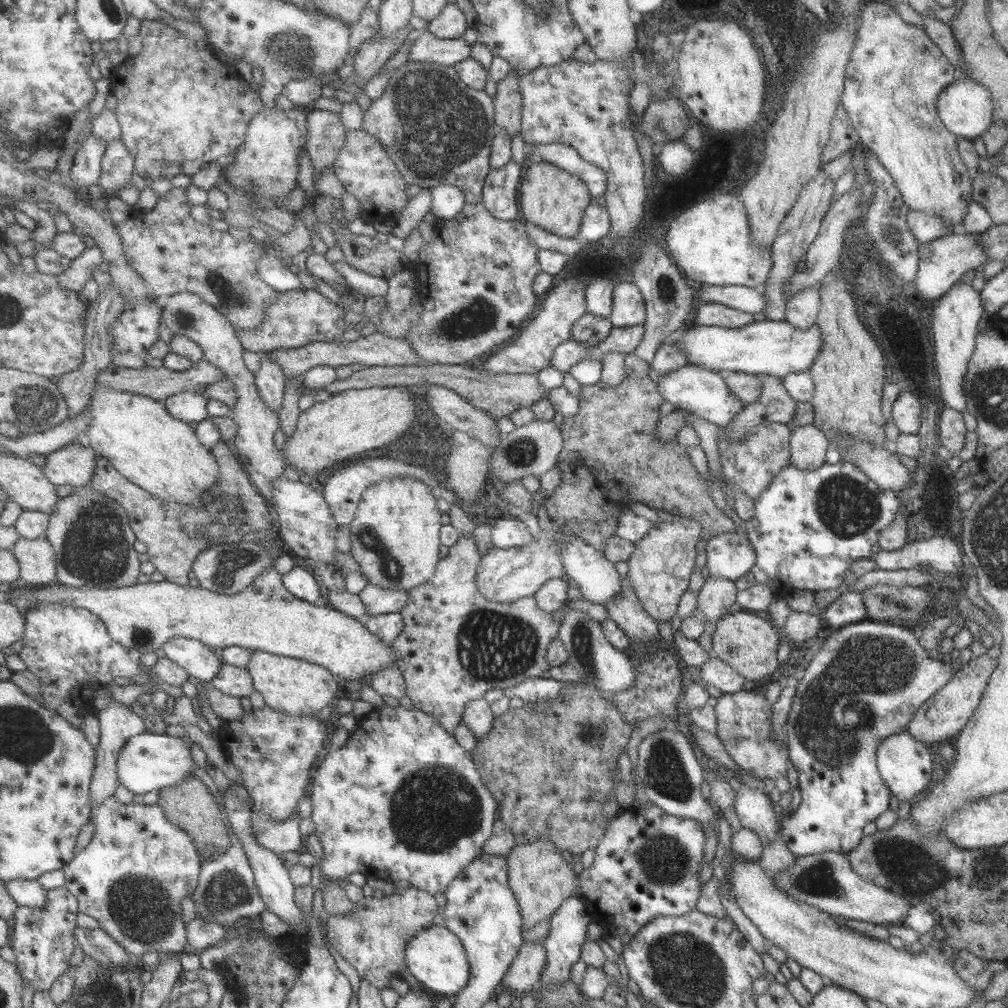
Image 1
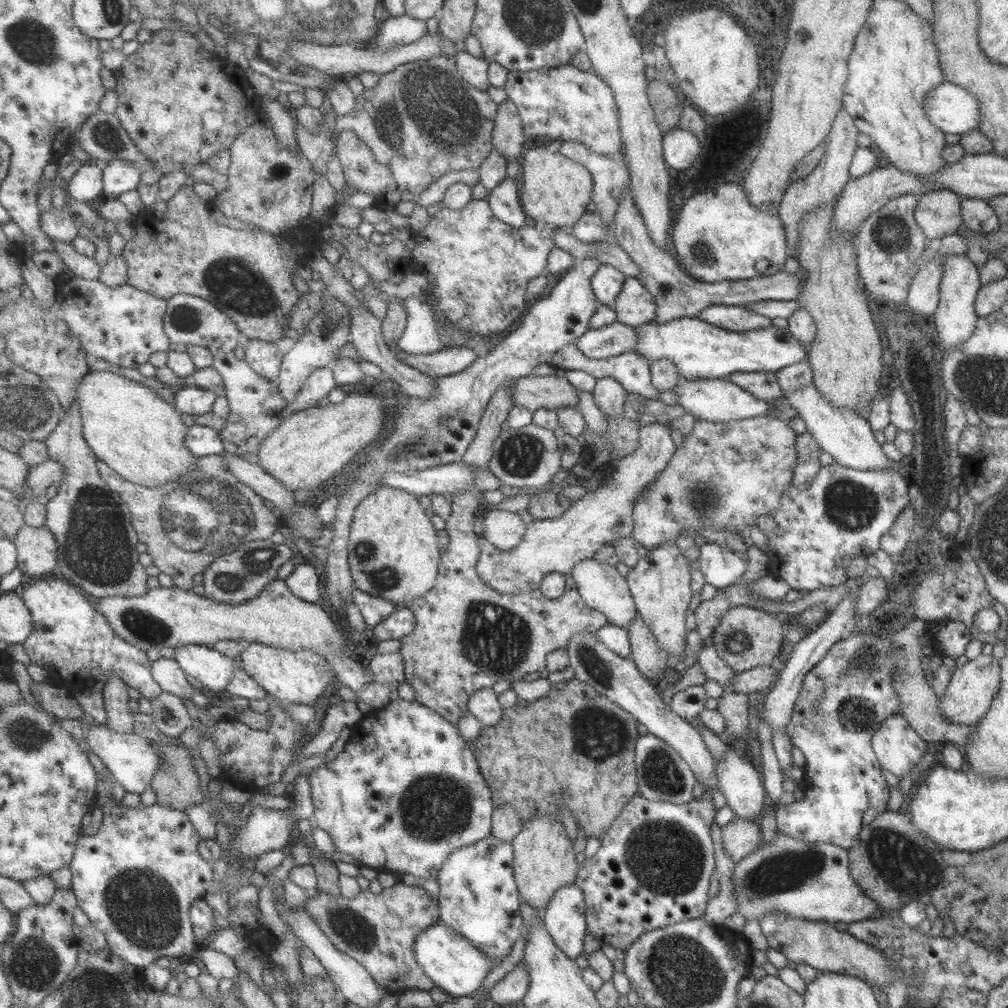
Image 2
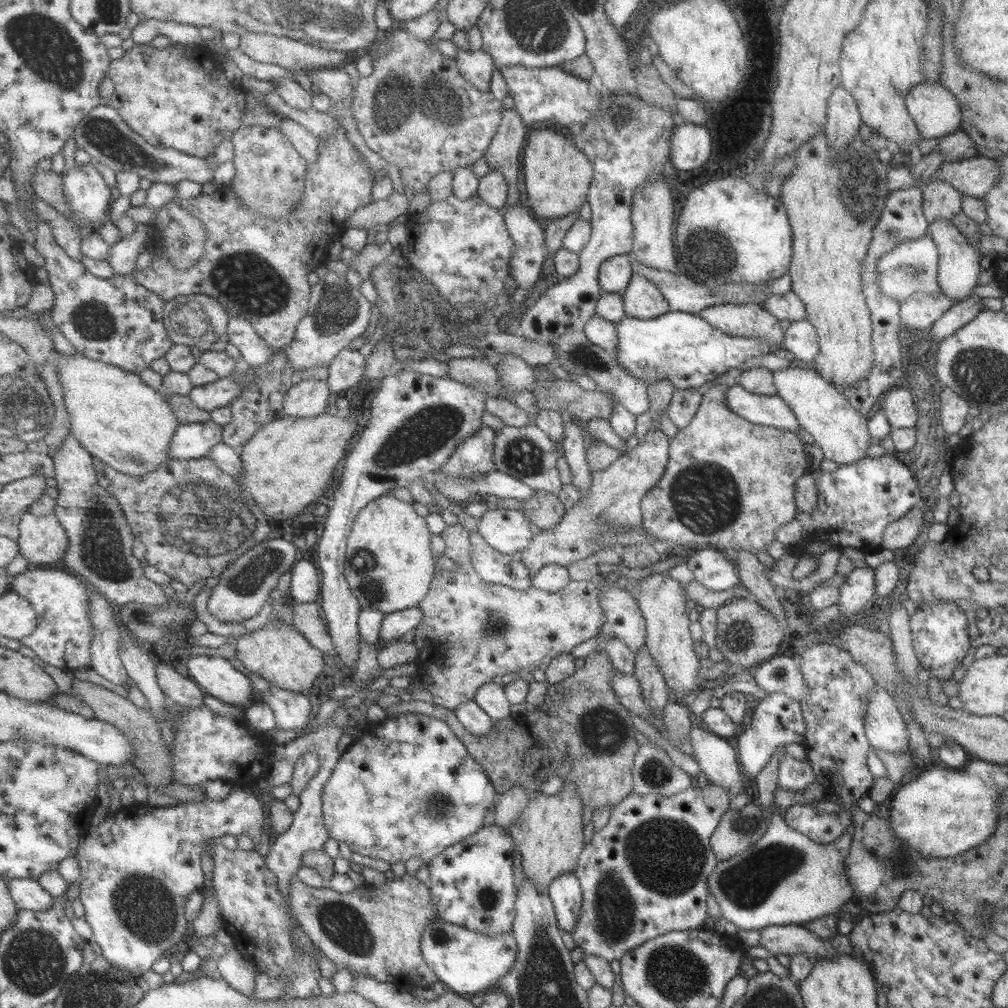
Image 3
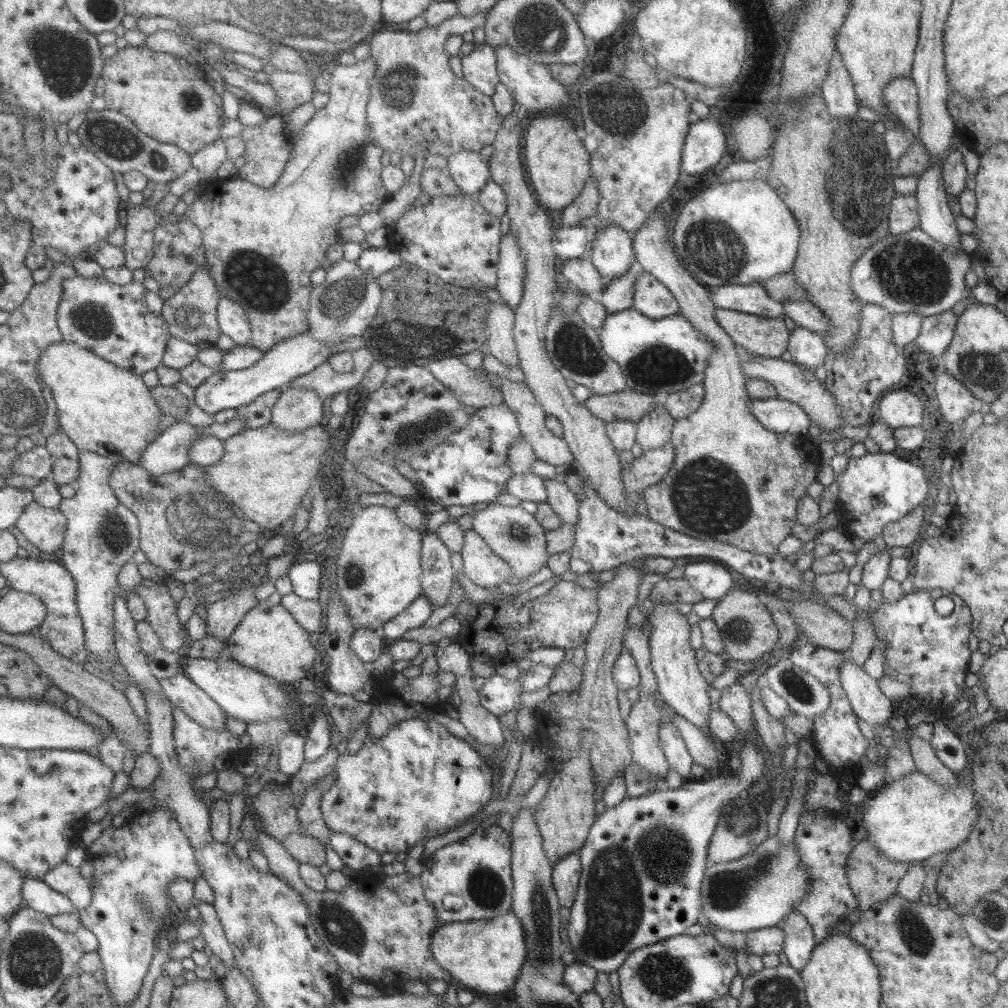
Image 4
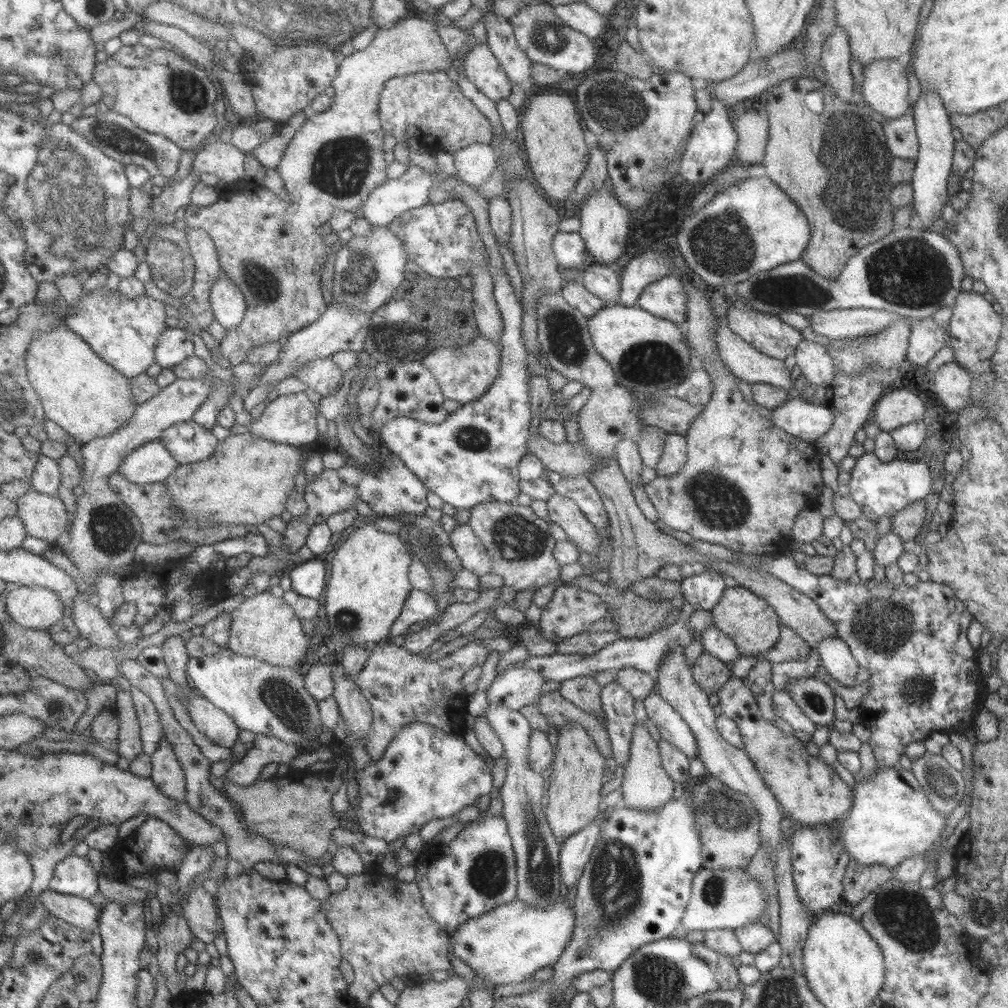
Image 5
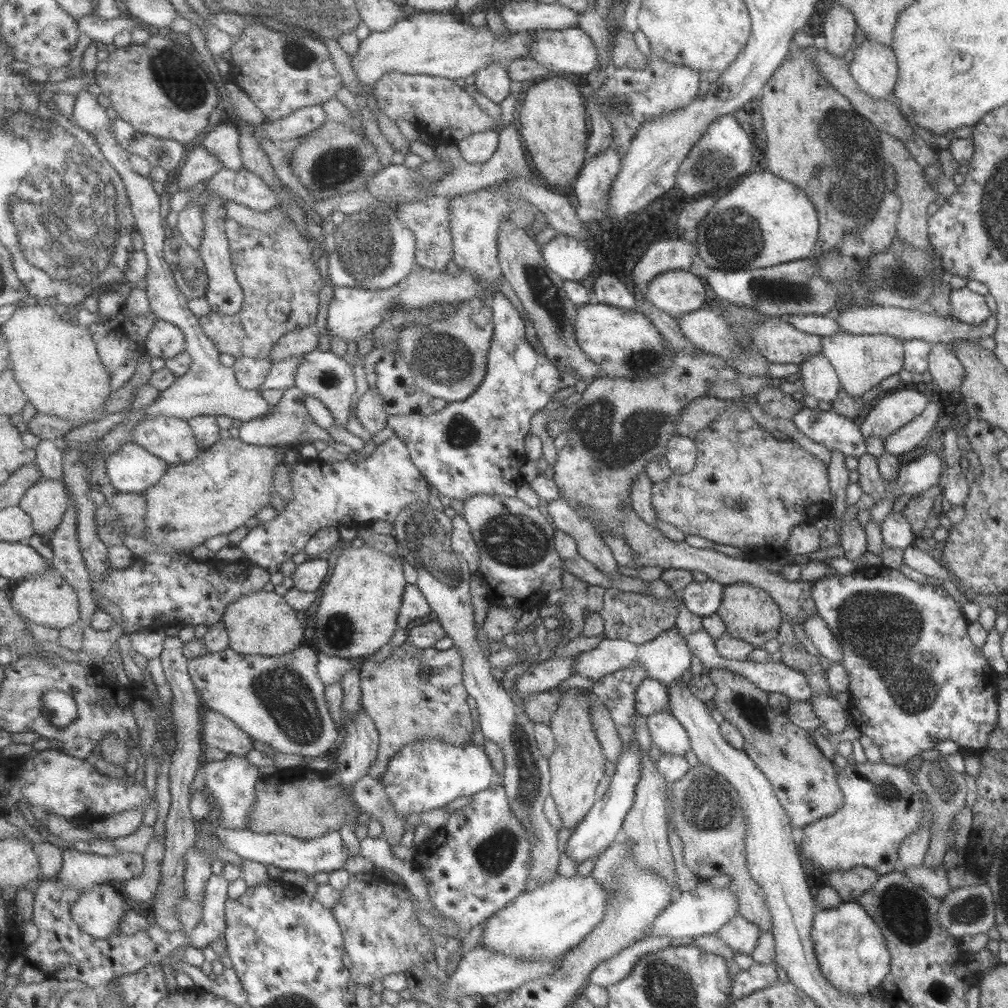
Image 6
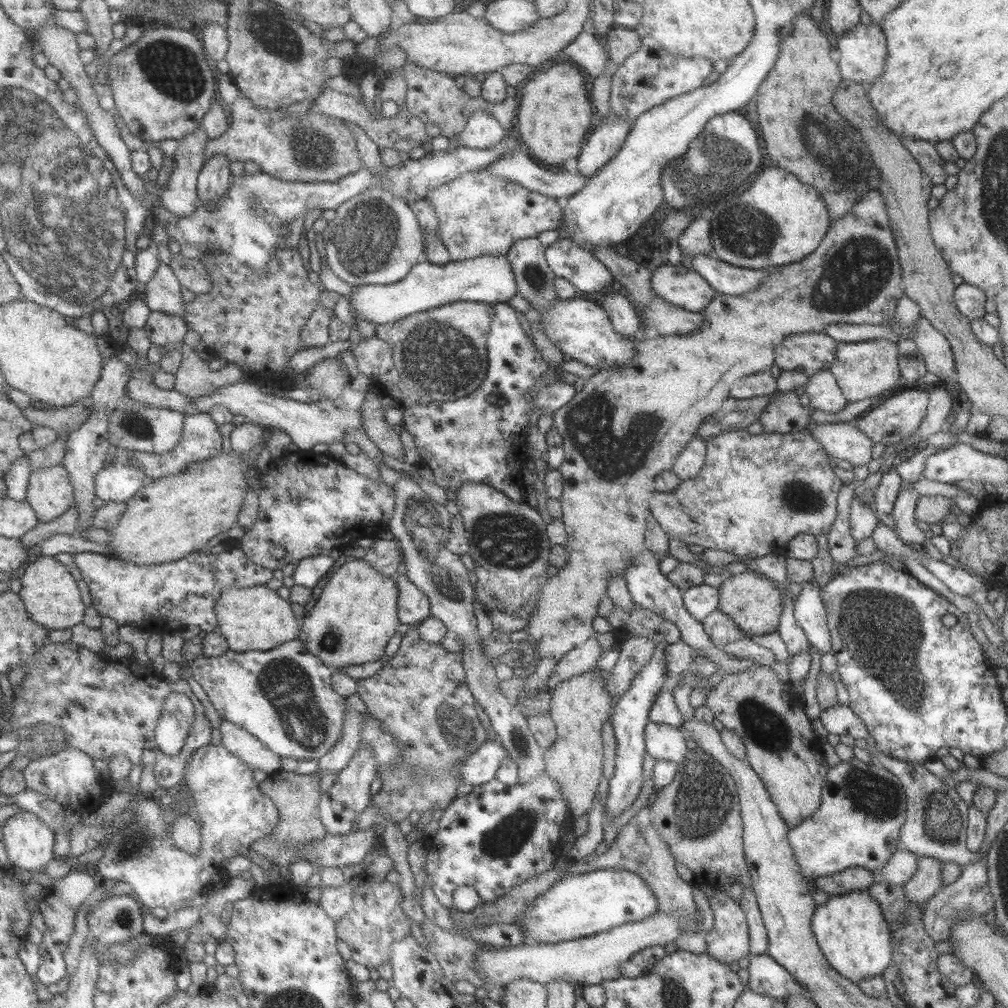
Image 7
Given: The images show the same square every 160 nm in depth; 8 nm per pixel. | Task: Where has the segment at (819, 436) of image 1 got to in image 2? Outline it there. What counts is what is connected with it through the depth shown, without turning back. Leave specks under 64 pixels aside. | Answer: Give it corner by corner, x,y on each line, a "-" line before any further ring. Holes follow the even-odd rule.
810,432
796,435
796,465
792,472
792,482
795,488
805,488
818,474
819,457
821,453
817,441

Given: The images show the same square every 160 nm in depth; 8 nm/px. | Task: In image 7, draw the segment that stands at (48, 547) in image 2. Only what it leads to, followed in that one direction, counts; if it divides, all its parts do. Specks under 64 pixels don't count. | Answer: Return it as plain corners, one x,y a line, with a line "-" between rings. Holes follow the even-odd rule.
63,464
33,471
30,477
27,500
36,509
38,519
41,523
51,522
59,518
76,504
75,485
71,481
68,469

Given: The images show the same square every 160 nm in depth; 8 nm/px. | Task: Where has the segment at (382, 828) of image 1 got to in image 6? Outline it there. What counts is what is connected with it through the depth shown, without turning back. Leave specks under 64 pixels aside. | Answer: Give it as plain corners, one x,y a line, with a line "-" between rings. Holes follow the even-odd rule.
423,740
423,742
413,742
413,744
401,748
388,763
384,774
377,779
392,804
395,814
404,819
407,814
420,814
420,812
434,808
443,809
446,804
453,802
459,796
471,796
485,790
490,785
493,776
494,772
482,747
477,747
473,743
457,747
439,742
439,740

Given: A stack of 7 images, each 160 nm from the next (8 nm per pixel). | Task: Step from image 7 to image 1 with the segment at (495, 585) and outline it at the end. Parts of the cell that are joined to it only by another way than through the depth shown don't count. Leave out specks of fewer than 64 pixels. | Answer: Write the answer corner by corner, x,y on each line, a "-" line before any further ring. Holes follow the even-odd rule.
508,515
493,520
491,526
491,542
495,548
508,549
529,544
532,536
527,531
527,527

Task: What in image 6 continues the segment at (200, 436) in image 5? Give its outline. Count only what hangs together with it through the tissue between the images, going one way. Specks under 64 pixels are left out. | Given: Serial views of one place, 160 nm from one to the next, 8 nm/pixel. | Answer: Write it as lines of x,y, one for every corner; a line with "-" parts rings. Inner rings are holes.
176,417
143,419
134,428
134,442
170,465
191,462
203,451
190,422

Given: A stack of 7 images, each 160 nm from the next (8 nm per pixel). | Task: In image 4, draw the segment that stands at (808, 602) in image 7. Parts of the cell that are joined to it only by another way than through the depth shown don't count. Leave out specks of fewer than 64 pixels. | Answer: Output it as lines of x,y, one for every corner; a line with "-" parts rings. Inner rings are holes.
851,661
842,662
837,669
837,678
850,702
854,715
865,721
871,728
880,724
888,724
888,718
895,708
892,701
881,694
877,686
877,678
867,676
862,668

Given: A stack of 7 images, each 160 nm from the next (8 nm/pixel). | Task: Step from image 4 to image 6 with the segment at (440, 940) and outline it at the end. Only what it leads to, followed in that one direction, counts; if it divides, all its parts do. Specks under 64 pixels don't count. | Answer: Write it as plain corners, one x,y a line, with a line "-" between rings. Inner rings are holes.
577,873
572,877
556,875
550,882
535,887
532,891
523,891
515,899
510,900
504,908
494,912
483,924
481,940
478,944
495,952
509,954
517,958
557,958
568,949
581,942
581,939
600,921
608,902
613,898
613,893
603,889
589,875
580,877

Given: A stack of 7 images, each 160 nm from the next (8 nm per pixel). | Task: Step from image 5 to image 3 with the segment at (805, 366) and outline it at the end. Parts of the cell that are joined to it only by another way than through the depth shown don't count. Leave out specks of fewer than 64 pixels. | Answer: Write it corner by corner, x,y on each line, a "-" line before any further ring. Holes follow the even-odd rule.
807,319
790,321
784,332
782,348
793,353
799,360
812,360
818,351
818,338
814,326

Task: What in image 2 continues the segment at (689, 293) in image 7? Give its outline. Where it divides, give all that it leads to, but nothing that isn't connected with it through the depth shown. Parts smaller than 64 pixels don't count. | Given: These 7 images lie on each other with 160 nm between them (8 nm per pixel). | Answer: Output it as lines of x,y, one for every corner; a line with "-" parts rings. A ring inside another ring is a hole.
625,277
611,307
615,311
617,322
632,326
634,329
655,318
653,297
635,277

